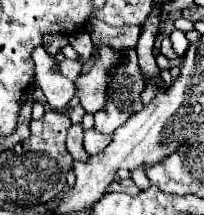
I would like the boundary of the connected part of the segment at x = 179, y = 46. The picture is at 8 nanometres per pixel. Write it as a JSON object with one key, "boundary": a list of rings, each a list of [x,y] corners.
{"boundary":[[[174,31],[172,35],[170,35],[170,39],[172,39],[172,47],[174,47],[174,51],[182,57],[182,53],[186,53],[186,49],[188,49],[188,39],[186,39],[186,35],[182,33],[182,31]]]}

